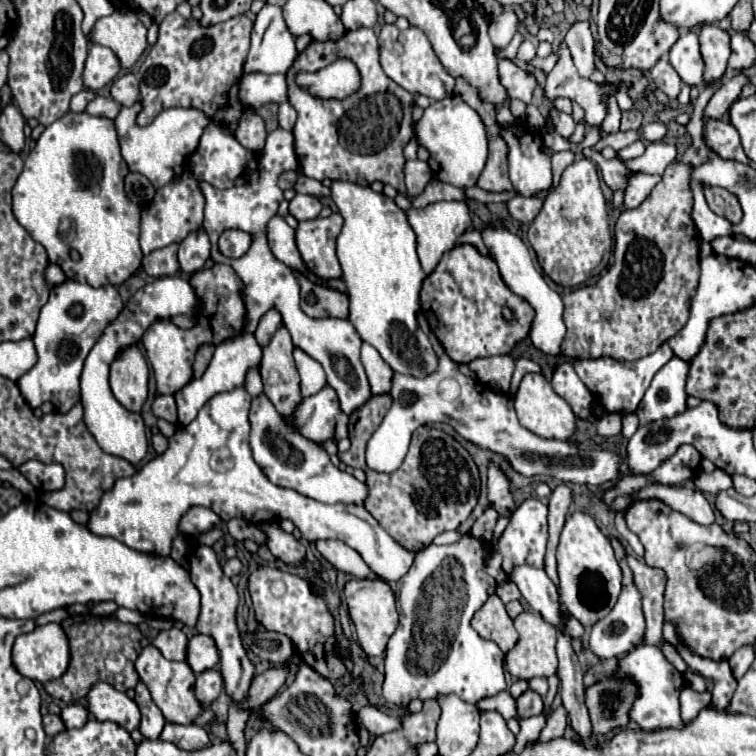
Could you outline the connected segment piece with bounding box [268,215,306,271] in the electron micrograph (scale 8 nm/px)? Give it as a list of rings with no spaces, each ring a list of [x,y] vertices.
[[[278,215],[268,223],[268,243],[276,259],[280,259],[284,265],[298,269],[298,271],[306,271],[306,265],[296,247],[294,229]]]

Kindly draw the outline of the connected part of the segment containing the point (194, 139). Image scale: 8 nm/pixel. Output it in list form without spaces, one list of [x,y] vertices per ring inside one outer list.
[[[134,103],[132,107],[122,107],[120,115],[114,119],[116,123],[116,131],[118,131],[118,141],[120,141],[120,149],[122,149],[122,157],[128,163],[130,171],[142,173],[144,177],[148,177],[148,181],[160,189],[164,187],[164,183],[170,183],[176,175],[182,173],[182,165],[184,161],[196,151],[198,141],[206,129],[206,125],[210,123],[210,119],[194,107],[170,107],[160,111],[152,123],[140,127],[136,123],[136,115],[142,111],[142,103]]]

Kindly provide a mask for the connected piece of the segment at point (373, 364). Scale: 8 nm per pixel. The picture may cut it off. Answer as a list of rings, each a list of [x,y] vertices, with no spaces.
[[[362,343],[362,365],[364,366],[372,395],[386,394],[392,389],[392,367],[380,357],[380,353]]]

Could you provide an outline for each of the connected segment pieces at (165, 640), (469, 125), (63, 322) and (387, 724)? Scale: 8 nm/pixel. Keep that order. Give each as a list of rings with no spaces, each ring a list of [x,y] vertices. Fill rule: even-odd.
[[[168,629],[168,631],[160,631],[158,637],[153,640],[147,640],[147,638],[141,639],[142,647],[147,644],[156,645],[160,649],[160,653],[170,659],[170,661],[184,661],[186,659],[186,645],[188,645],[188,639],[186,635],[182,633],[182,629]]]
[[[452,95],[430,103],[424,109],[424,115],[420,117],[420,121],[416,121],[412,127],[414,127],[418,145],[430,153],[428,165],[438,181],[450,183],[454,187],[476,185],[478,175],[486,163],[488,139],[486,139],[484,123],[472,107],[468,107],[458,95]]]
[[[66,279],[50,289],[50,299],[40,309],[36,331],[32,335],[38,363],[28,375],[18,379],[18,387],[30,407],[40,407],[44,401],[50,401],[58,413],[68,413],[80,401],[80,373],[84,359],[102,337],[104,329],[116,321],[122,307],[122,297],[114,285],[90,287],[88,283]]]
[[[366,705],[358,711],[358,719],[372,735],[384,735],[402,727],[402,719],[398,715],[386,715],[380,709]]]

